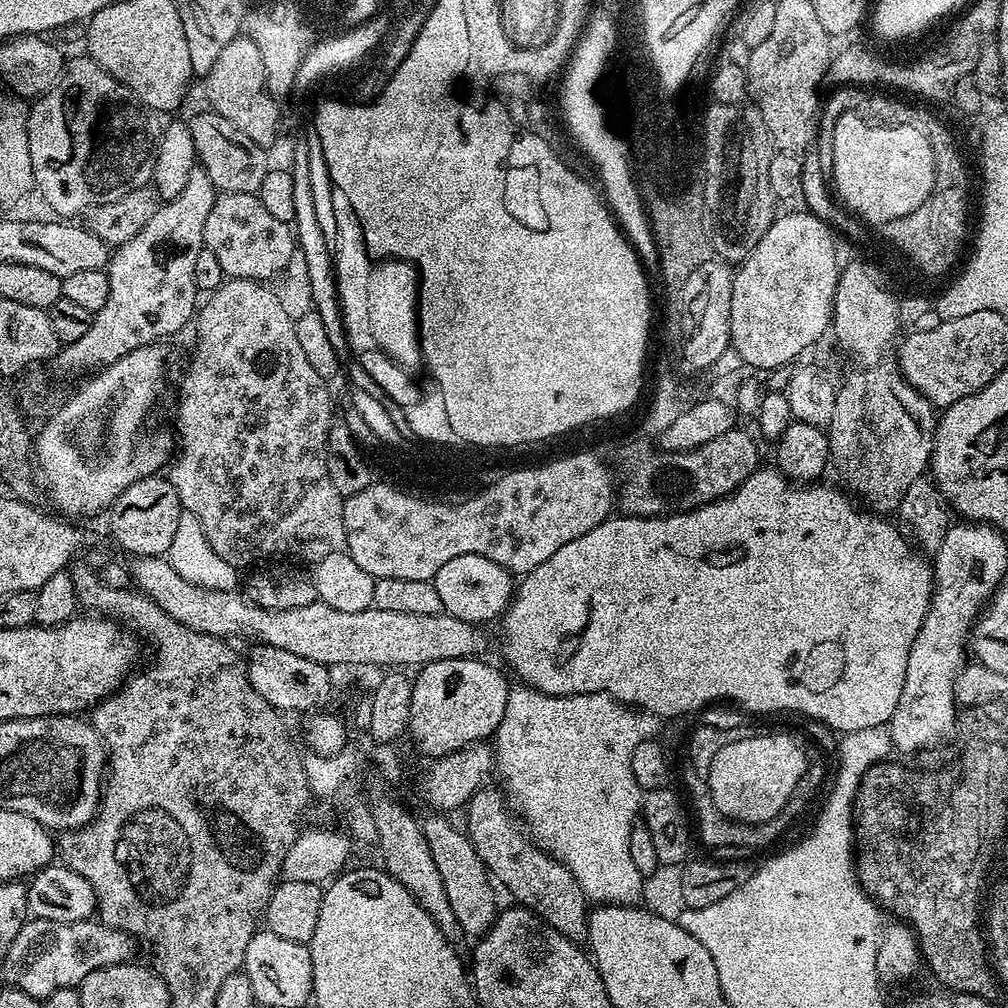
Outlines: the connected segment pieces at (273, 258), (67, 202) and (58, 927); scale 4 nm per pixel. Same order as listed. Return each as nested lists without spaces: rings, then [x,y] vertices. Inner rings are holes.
[[[220,192],[206,218],[204,247],[214,250],[214,256],[222,262],[222,268],[229,277],[268,282],[279,277],[292,263],[294,232],[262,206],[259,195]]]
[[[81,54],[77,60],[69,59],[67,61],[64,74],[61,76],[55,88],[51,88],[45,96],[39,97],[31,105],[28,119],[28,136],[31,142],[30,158],[32,159],[32,175],[34,177],[35,187],[40,188],[44,195],[44,200],[53,208],[55,215],[60,218],[76,218],[76,215],[87,213],[89,210],[96,208],[99,204],[114,202],[118,198],[128,196],[130,190],[138,190],[145,187],[151,181],[154,162],[156,161],[156,151],[160,145],[162,135],[161,117],[151,108],[146,106],[136,97],[131,90],[120,80],[115,80],[107,70],[96,60],[87,54]]]
[[[29,919],[18,930],[18,938],[10,946],[6,954],[6,962],[2,966],[2,972],[9,985],[20,988],[26,994],[37,998],[47,998],[63,988],[76,988],[87,975],[94,975],[101,969],[112,965],[122,964],[133,959],[133,937],[120,928],[110,928],[107,924],[100,923],[99,919],[79,920],[78,922],[54,922],[53,920]]]

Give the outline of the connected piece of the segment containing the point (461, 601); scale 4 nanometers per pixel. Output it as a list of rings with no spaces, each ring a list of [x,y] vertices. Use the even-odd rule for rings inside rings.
[[[458,554],[458,558],[450,558],[431,582],[438,590],[438,598],[442,598],[447,615],[477,626],[487,625],[487,620],[495,616],[496,619],[503,617],[514,595],[513,573],[498,566],[498,562],[490,562],[490,558],[482,558],[478,554]]]

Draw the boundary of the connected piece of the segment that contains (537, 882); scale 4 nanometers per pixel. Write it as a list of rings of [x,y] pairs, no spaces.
[[[488,786],[481,787],[466,805],[466,835],[476,848],[480,860],[482,863],[488,860],[499,876],[504,877],[510,885],[517,905],[539,916],[545,924],[558,930],[558,934],[562,934],[567,940],[583,941],[588,934],[590,904],[580,888],[580,883],[564,864],[549,856],[521,831],[513,813],[506,807],[501,793],[497,789],[496,792]]]

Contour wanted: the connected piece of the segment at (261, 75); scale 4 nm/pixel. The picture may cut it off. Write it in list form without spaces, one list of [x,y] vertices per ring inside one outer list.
[[[247,34],[238,35],[230,41],[222,54],[218,54],[206,77],[211,111],[222,114],[222,118],[230,118],[233,126],[242,130],[250,142],[265,150],[271,149],[280,132],[280,112],[272,101],[275,100],[273,93],[267,89],[267,78],[262,53]]]

